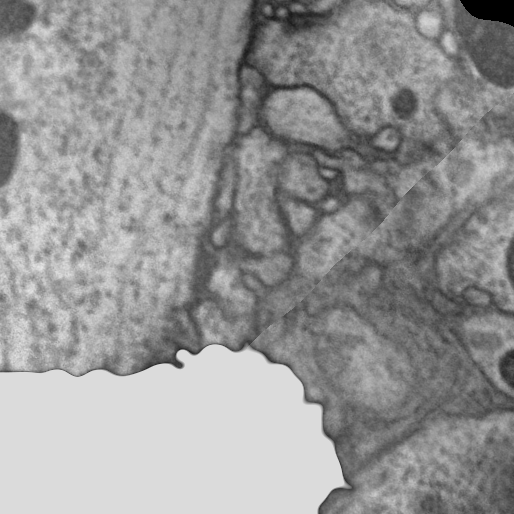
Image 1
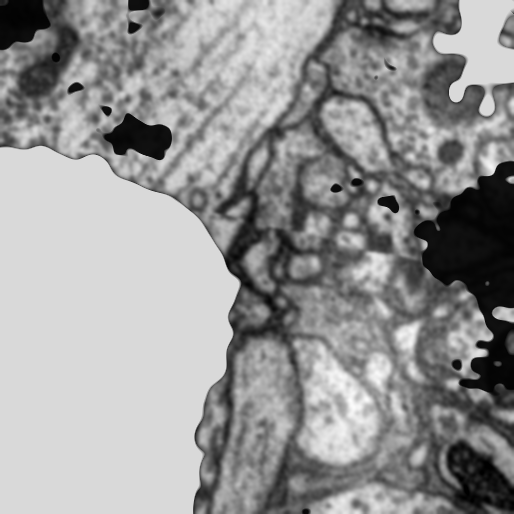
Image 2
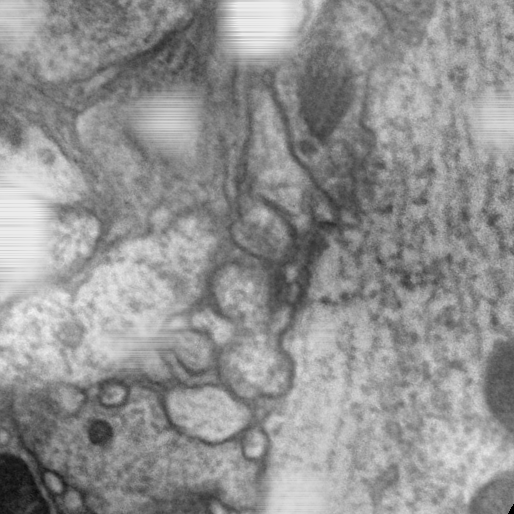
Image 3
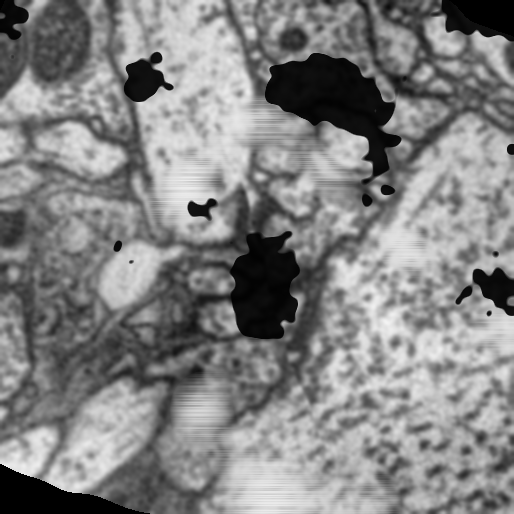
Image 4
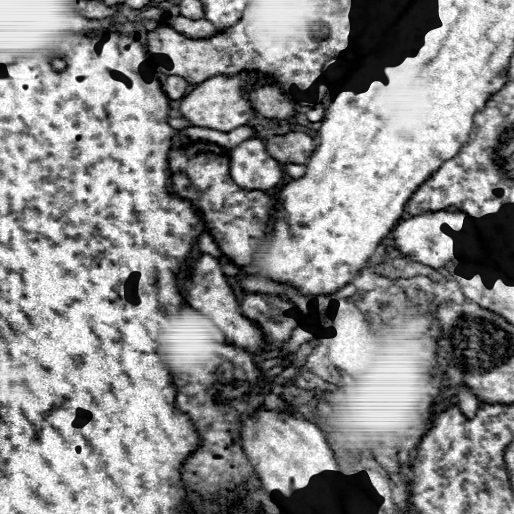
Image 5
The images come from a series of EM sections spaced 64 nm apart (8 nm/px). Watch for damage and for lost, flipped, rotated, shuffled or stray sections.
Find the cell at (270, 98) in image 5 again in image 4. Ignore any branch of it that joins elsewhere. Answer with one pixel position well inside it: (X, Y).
(301, 124)

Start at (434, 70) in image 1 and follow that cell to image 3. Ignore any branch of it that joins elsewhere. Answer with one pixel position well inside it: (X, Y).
(126, 459)

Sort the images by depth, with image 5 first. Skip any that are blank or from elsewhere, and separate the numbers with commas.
5, 4, 3, 1, 2

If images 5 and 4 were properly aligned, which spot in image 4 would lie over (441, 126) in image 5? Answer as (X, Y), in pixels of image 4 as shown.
(136, 47)

